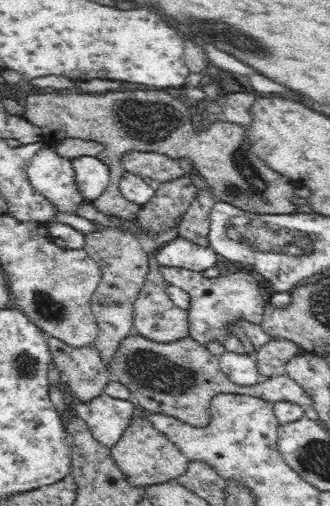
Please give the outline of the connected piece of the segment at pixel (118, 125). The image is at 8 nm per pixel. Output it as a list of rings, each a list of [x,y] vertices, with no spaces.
[[[33,89],[33,93],[25,93],[25,105],[24,118],[40,127],[46,144],[59,143],[63,138],[101,142],[103,151],[97,158],[105,162],[109,168],[109,187],[92,204],[97,212],[108,219],[126,223],[138,216],[140,207],[127,202],[118,188],[121,175],[126,172],[123,155],[131,151],[165,154],[175,160],[187,159],[200,175],[201,182],[209,187],[216,202],[233,205],[257,216],[297,213],[297,207],[291,203],[291,184],[285,183],[285,176],[269,169],[269,166],[251,151],[243,126],[224,122],[219,118],[207,127],[199,127],[193,121],[189,108],[186,108],[180,99],[177,100],[165,93],[165,89],[121,90],[121,93],[53,93],[53,89]]]

